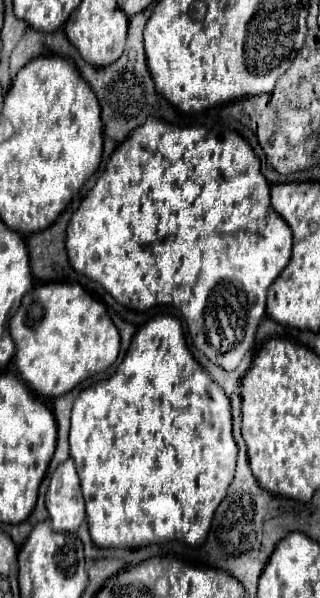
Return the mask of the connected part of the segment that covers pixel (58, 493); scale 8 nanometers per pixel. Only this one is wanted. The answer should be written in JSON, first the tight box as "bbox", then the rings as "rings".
{"bbox":[46,458,86,532],"rings":[[[72,458],[54,470],[46,492],[46,508],[54,532],[76,532],[84,522],[86,510]]]}

